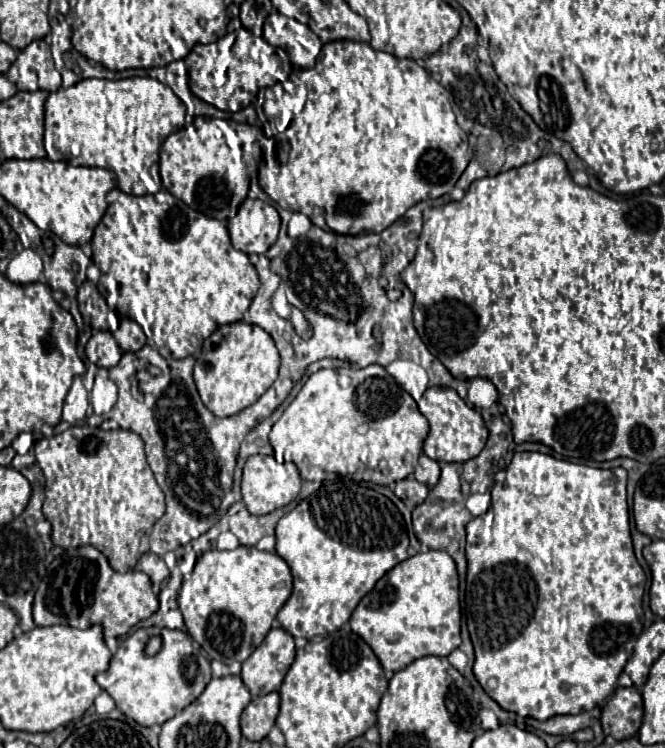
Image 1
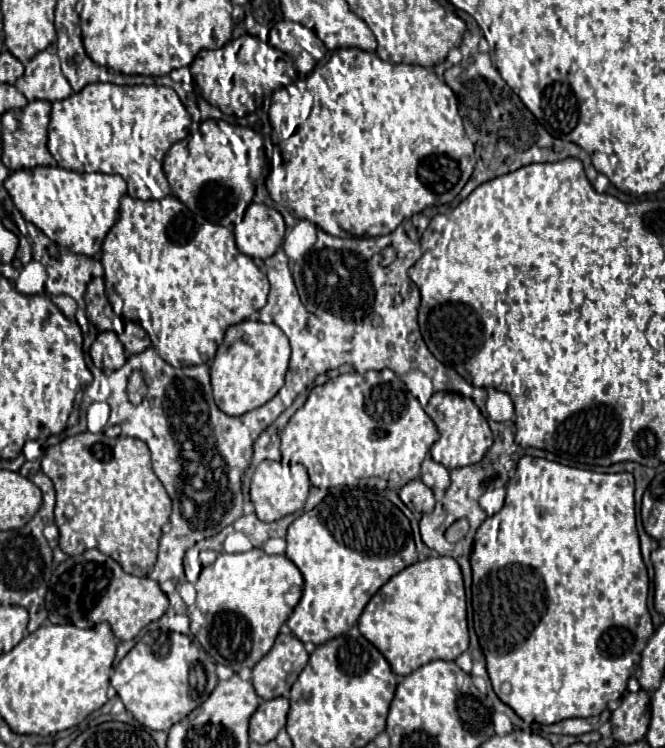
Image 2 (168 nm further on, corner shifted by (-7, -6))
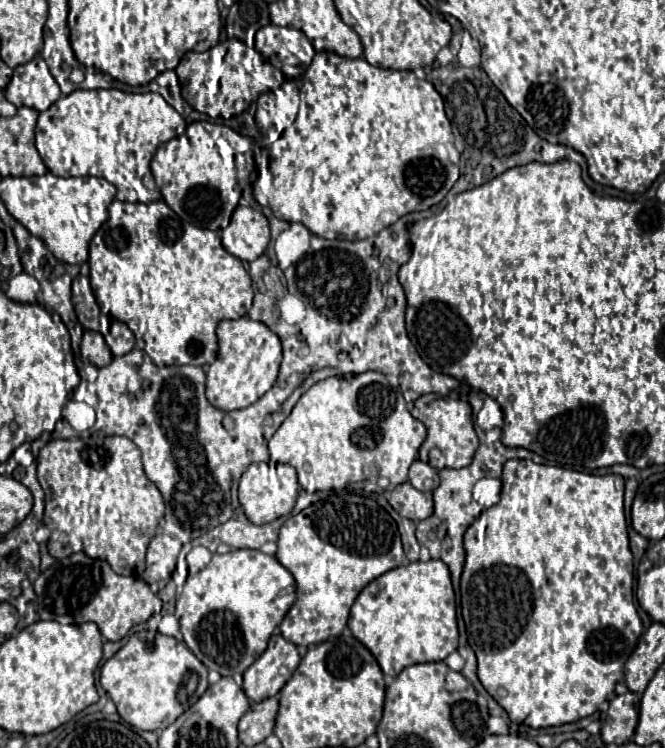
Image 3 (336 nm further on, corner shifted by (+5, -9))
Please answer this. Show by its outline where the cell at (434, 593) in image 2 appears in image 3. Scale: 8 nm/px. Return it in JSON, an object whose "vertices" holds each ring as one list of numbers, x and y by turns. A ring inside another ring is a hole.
{"vertices":[[414,561,396,567,366,585,350,609,348,629,376,657,380,669,396,677,404,667,442,661,458,647,456,601,444,561]]}

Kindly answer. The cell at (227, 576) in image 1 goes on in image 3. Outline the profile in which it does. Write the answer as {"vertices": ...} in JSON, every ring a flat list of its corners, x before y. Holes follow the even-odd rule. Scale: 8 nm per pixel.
{"vertices":[[226,543,214,549,212,559,200,573,190,575,184,589,176,601,176,617,180,621,180,631,188,649,208,667,220,675,244,673,266,649,272,631,280,625,286,611,294,603,294,577,278,563,276,557,264,555,248,547,236,549]]}

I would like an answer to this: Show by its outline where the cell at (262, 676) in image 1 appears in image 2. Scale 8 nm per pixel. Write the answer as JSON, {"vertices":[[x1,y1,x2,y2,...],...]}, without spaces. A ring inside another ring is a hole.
{"vertices":[[280,634,272,650,252,668,252,684,264,700,288,696,298,674,308,664,308,652,294,634]]}

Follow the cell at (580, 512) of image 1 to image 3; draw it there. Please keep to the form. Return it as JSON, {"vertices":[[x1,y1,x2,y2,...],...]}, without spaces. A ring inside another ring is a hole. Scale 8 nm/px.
{"vertices":[[510,459,504,463,500,481,500,501,483,511,472,523,472,527,468,527,468,531,464,533,465,563,460,581,460,605,466,623,468,643,478,657,478,679,514,723,524,723,534,729,572,723,592,715,598,705,614,693,616,683,624,675,624,663,644,630,634,607,634,566,624,517,624,478,620,475,598,477,562,467,536,465,534,461]]}

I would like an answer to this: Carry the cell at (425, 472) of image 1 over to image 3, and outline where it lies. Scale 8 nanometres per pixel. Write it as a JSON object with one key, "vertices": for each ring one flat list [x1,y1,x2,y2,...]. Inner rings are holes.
{"vertices":[[416,459,410,467,410,473,408,473,408,479,410,483,418,489,418,491,434,491,438,485,440,485,440,479,438,479,438,471,428,465,428,463,422,463,420,459]]}

